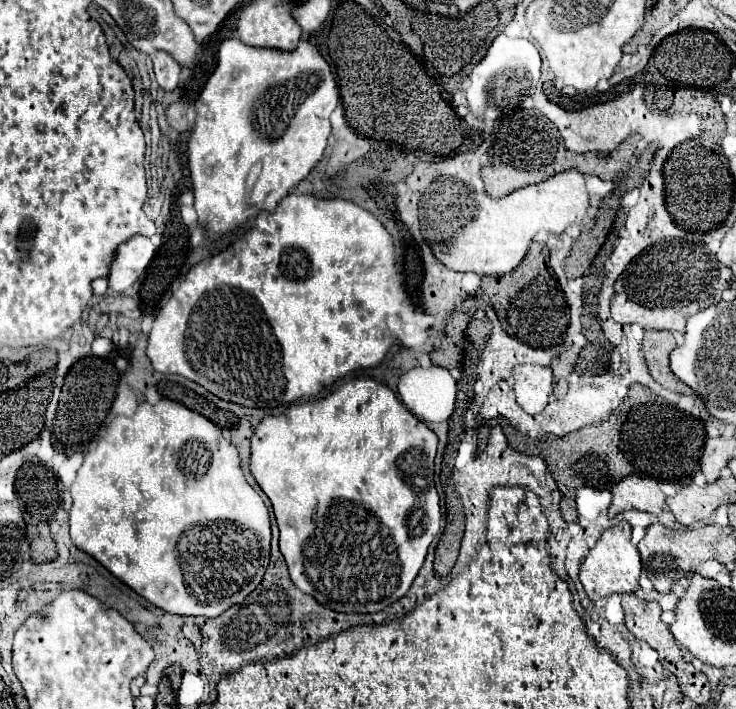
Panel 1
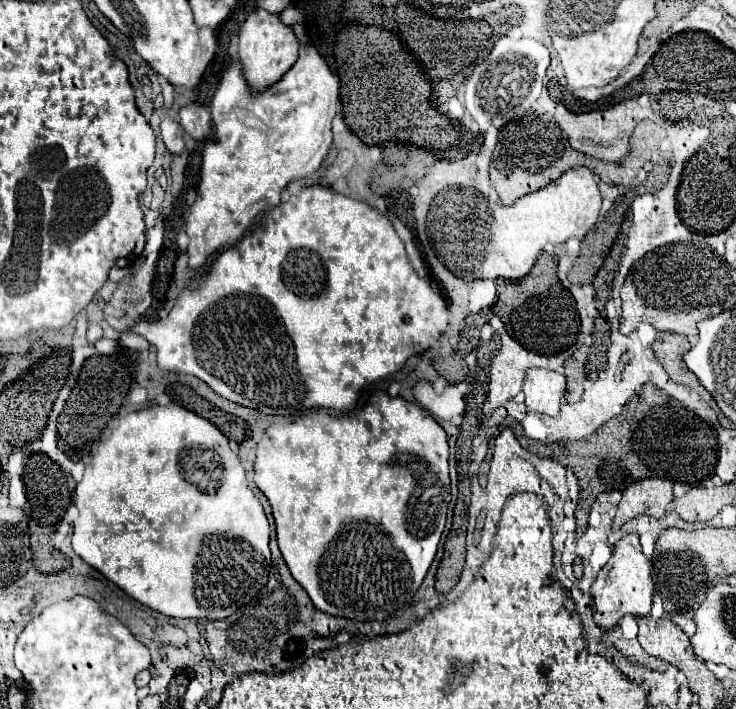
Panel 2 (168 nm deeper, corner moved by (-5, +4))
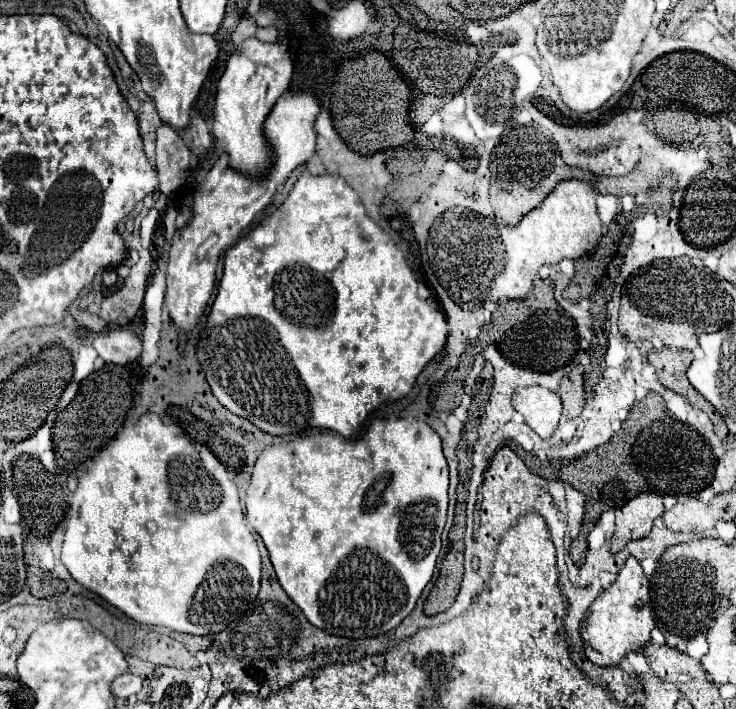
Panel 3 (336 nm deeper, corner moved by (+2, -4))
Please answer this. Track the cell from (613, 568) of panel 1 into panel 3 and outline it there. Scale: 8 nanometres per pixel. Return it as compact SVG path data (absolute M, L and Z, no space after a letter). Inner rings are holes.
M628 557L624 563L616 583L602 591L600 597L594 601L590 607L586 627L582 635L584 641L584 651L588 661L600 667L614 667L620 665L620 661L626 657L630 651L640 651L644 645L650 643L650 631L654 629L654 619L652 611L648 605L648 579L640 569L640 563L634 557Z

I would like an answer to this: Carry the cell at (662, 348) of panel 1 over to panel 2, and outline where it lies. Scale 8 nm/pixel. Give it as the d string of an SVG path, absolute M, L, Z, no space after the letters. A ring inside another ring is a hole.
M657 333L655 343L653 343L653 351L655 357L659 359L659 363L663 365L663 369L667 371L667 375L681 385L687 385L689 389L697 391L697 387L701 389L703 385L699 383L699 379L685 367L683 363L683 353L691 349L691 343L687 341L687 337L683 335L675 335L675 333Z

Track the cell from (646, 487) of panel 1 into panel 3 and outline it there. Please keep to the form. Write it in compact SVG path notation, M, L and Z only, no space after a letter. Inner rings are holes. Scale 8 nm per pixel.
M640 493L624 507L616 509L616 531L612 537L612 555L622 551L626 543L650 535L652 523L664 513L662 497L656 493Z

